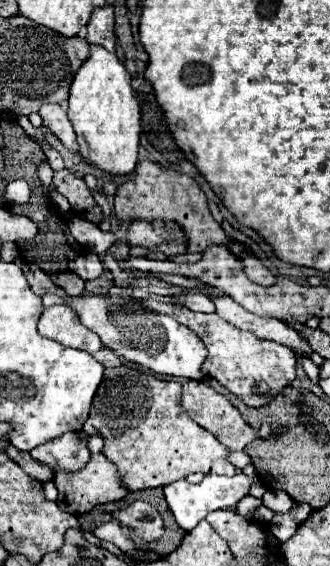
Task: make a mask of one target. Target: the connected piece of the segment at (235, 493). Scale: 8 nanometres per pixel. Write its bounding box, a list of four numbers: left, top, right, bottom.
[163,472,257,530]

